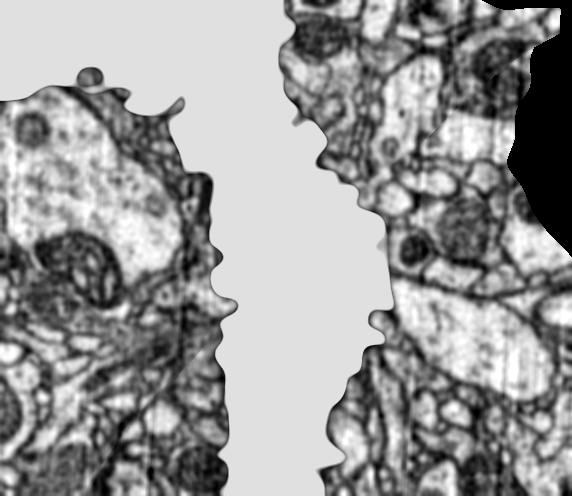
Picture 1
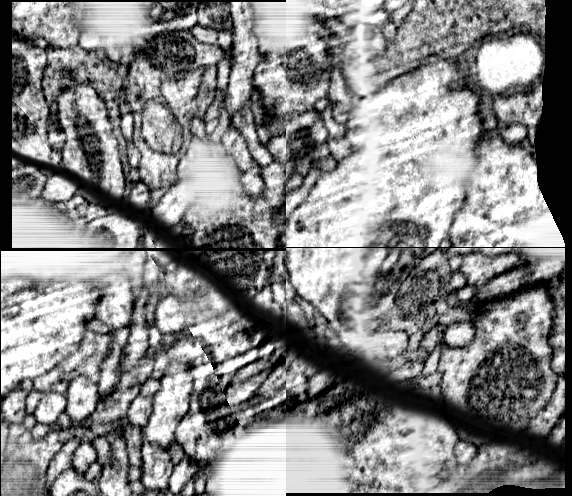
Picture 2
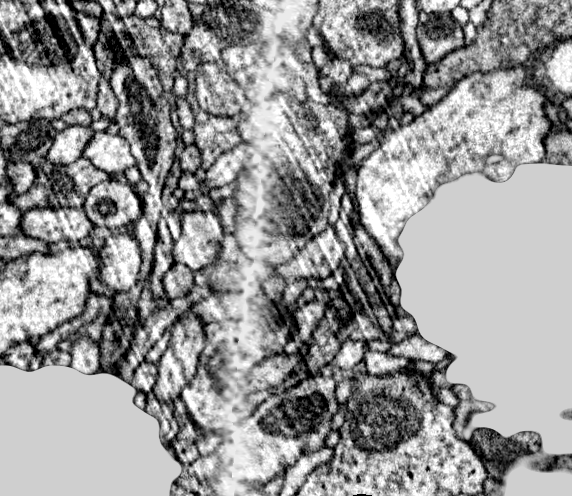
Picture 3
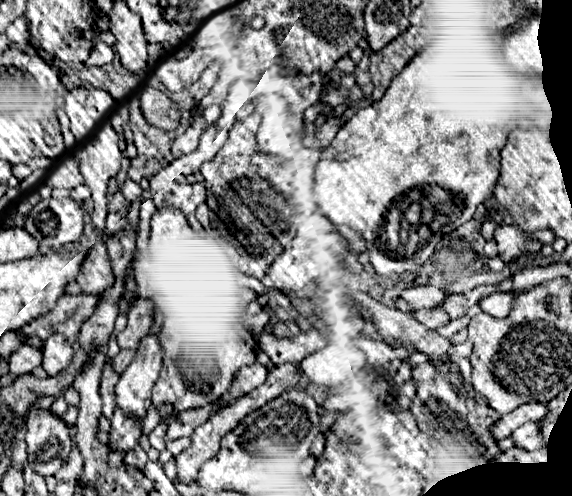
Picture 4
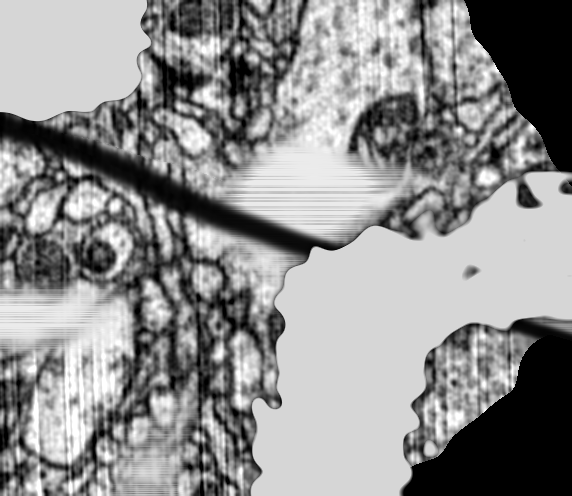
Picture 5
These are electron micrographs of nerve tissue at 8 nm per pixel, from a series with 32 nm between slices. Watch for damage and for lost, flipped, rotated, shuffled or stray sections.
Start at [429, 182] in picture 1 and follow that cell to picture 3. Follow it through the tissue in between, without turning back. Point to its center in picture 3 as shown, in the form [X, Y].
[68, 147]

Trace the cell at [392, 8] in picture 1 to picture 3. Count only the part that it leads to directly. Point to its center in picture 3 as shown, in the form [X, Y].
[175, 18]

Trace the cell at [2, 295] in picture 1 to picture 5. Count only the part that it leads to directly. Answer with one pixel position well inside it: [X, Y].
[474, 116]

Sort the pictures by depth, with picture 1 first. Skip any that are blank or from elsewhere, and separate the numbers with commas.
1, 4, 5, 2, 3

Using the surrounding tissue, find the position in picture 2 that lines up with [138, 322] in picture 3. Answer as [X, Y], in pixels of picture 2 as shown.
[130, 357]

